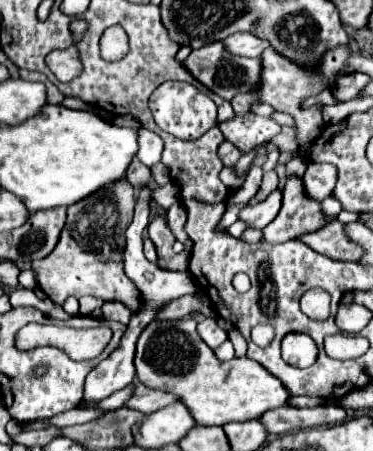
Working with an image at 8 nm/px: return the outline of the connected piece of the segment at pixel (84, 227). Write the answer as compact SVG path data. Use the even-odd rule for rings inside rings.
M125 176L117 184L109 184L109 188L101 188L101 192L93 192L93 196L69 206L67 224L61 232L59 244L47 258L33 262L39 288L55 304L63 304L67 296L95 296L101 300L123 302L129 310L139 308L137 288L123 272L125 228L133 218L133 206L135 188Z

